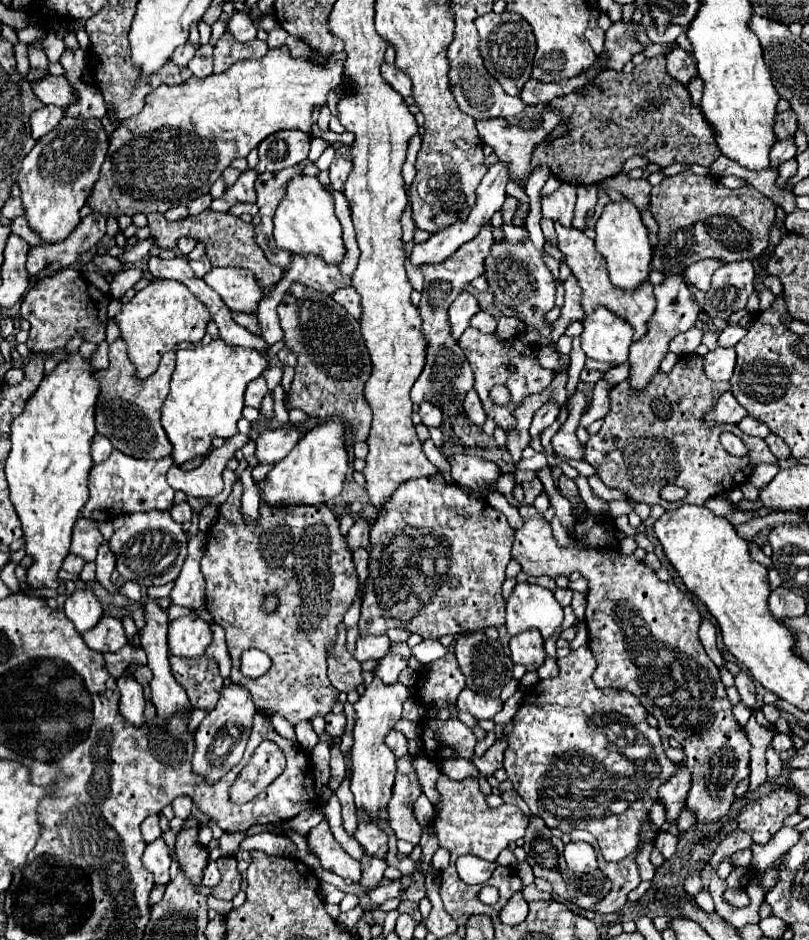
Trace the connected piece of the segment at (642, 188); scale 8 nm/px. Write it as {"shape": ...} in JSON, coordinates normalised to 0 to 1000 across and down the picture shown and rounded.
{"shape":[[[763,186],[758,190],[750,190],[748,197],[763,201],[768,207],[778,210],[787,222],[792,224],[795,237],[802,244],[802,248],[812,248],[812,237],[802,224],[802,205],[805,205],[805,195],[797,190],[778,190],[778,186]]]}

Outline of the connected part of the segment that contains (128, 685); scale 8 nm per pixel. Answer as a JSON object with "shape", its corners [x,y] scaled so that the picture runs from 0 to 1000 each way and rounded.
{"shape":[[[152,714],[152,718],[145,722],[147,735],[150,735],[150,746],[147,746],[147,756],[150,761],[162,767],[164,771],[174,773],[177,771],[177,731],[169,727],[164,718]]]}

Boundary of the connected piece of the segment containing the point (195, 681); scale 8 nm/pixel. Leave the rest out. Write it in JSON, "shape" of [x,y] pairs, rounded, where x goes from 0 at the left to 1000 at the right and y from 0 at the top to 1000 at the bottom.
{"shape":[[[209,697],[211,716],[219,727],[229,733],[239,754],[263,754],[268,750],[276,720],[266,703],[248,697],[246,701],[229,701]]]}

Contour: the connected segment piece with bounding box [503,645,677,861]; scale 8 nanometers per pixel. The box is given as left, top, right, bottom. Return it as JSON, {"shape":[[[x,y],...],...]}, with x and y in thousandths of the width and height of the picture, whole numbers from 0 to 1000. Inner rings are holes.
{"shape":[[[726,686],[706,693],[689,705],[691,718],[656,731],[634,763],[634,776],[624,784],[624,820],[634,833],[634,841],[649,850],[656,865],[666,867],[679,882],[691,882],[693,886],[723,882],[740,895],[743,907],[750,916],[768,916],[787,901],[792,876],[797,867],[802,867],[805,856],[812,852],[812,839],[837,816],[822,805],[815,778],[797,767],[800,756],[792,752],[787,741],[770,733],[740,733],[733,729],[731,718],[735,701]],[[778,793],[800,793],[802,805],[780,810],[773,803]]]}

